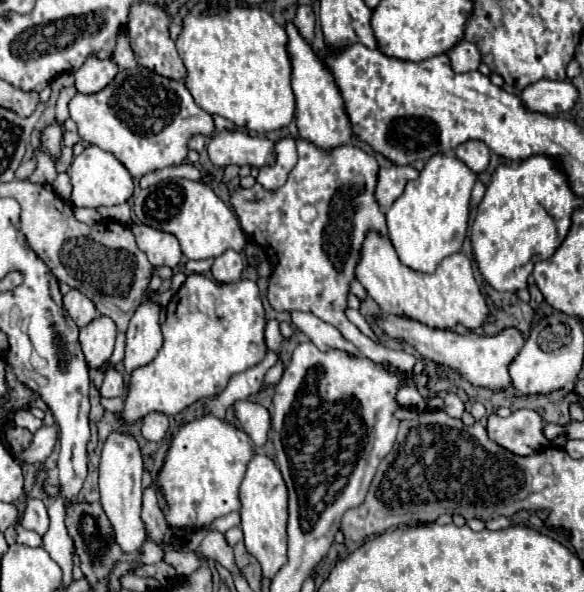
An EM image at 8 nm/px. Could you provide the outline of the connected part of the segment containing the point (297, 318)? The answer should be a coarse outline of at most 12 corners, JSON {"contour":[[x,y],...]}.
{"contour":[[292,311],[290,319],[320,351],[356,355],[336,327],[312,313]]}

